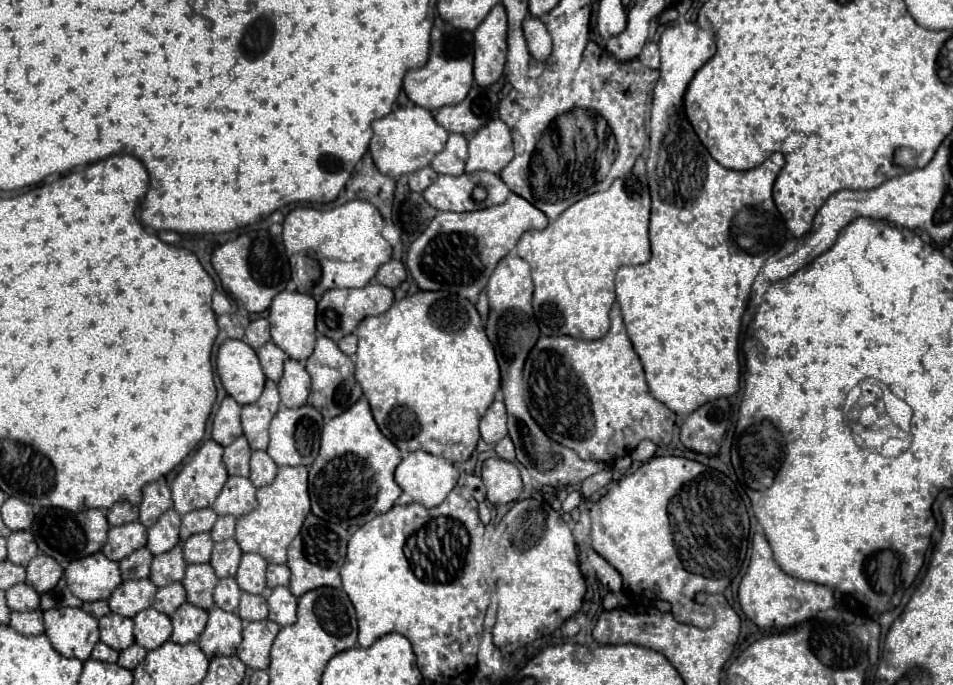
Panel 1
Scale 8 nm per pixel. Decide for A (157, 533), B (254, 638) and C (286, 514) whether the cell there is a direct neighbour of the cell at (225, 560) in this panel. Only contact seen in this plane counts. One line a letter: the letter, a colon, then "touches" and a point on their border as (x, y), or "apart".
A: apart
B: apart
C: touches (238, 544)

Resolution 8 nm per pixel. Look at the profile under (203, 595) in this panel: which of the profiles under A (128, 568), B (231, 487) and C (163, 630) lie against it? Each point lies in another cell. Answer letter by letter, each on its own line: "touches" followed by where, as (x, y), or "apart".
A: apart
B: apart
C: apart

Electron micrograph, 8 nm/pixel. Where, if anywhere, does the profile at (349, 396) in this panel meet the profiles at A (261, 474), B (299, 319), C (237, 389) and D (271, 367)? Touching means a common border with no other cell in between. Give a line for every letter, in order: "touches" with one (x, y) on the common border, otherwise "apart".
A: apart
B: touches (313, 349)
C: apart
D: apart

